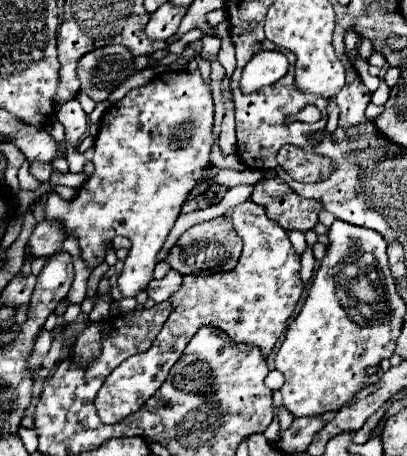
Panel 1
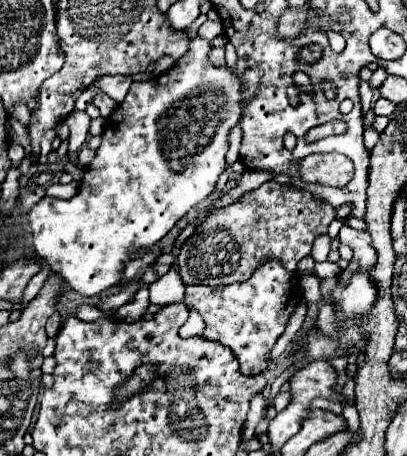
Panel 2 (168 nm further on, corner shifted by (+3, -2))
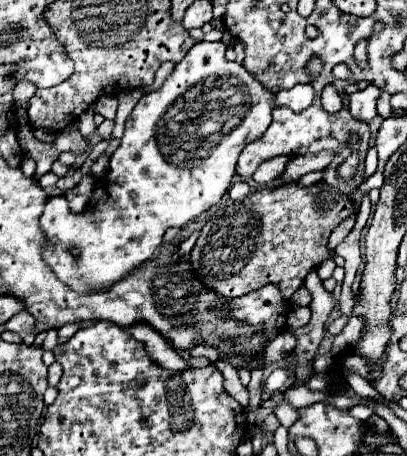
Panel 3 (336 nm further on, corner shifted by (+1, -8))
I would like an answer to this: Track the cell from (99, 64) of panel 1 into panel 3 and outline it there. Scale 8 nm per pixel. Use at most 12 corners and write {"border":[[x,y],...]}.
{"border":[[99,96],[93,110],[113,120],[117,112],[115,96]]}

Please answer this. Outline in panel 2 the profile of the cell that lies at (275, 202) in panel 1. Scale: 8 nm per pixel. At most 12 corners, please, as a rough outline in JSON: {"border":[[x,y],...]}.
{"border":[[267,182],[185,240],[185,284],[287,270],[335,220],[329,202]]}

